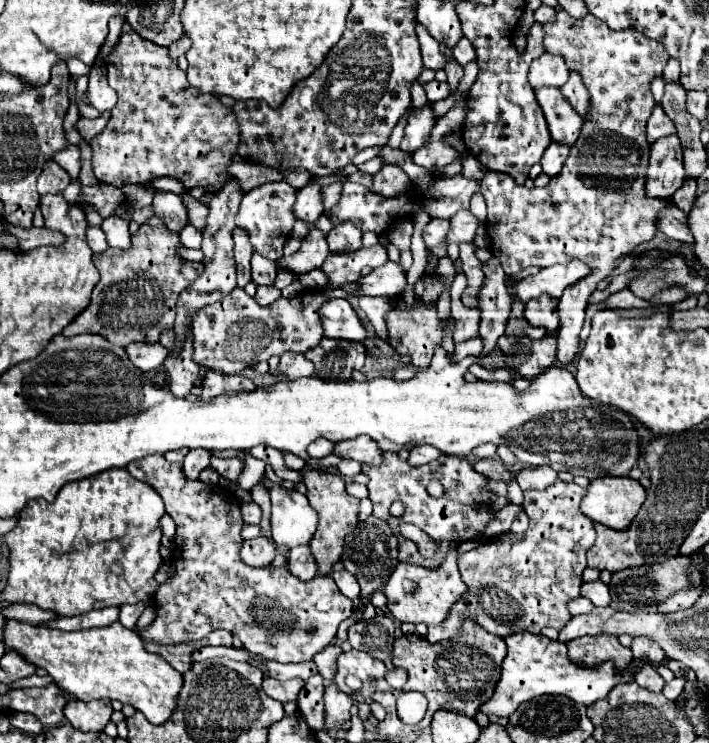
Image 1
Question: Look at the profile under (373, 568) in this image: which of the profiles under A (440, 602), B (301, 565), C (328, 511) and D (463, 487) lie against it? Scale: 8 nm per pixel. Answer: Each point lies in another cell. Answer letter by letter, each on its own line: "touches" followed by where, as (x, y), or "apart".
A: touches (389, 576)
B: apart
C: touches (344, 539)
D: touches (385, 521)

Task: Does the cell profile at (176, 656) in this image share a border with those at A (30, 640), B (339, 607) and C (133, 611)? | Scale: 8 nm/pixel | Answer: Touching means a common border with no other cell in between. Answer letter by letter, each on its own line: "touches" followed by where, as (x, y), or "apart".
A: touches (164, 659)
B: touches (173, 644)
C: apart

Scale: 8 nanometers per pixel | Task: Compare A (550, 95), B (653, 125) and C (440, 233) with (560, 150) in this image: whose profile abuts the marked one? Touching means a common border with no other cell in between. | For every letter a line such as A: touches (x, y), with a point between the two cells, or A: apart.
A: touches (561, 143)
B: apart
C: apart

